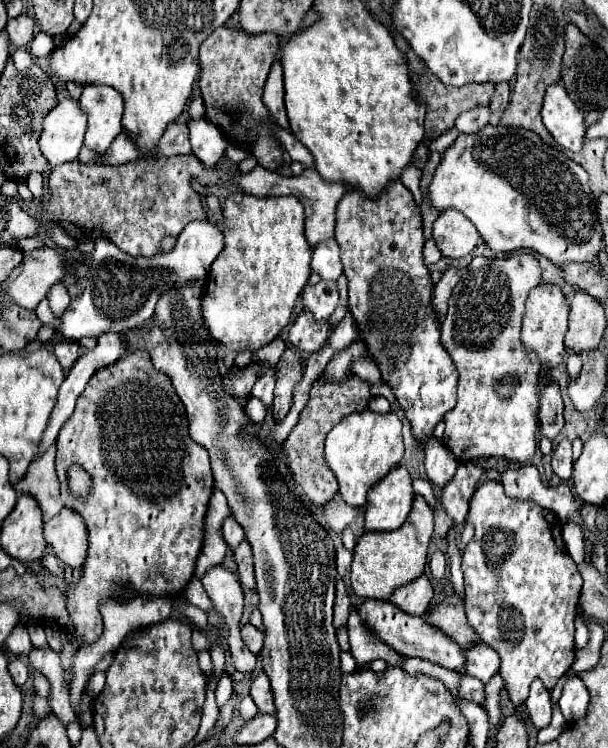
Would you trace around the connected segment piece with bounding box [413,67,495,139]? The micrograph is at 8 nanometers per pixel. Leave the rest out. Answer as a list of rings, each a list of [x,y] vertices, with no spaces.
[[[427,67],[423,69],[421,75],[413,77],[413,89],[419,95],[419,99],[425,103],[427,107],[427,115],[425,115],[425,135],[435,139],[441,137],[445,131],[453,129],[455,119],[463,113],[469,111],[471,107],[479,107],[483,103],[489,105],[493,93],[495,93],[495,85],[491,83],[483,83],[483,85],[467,85],[467,87],[447,87],[441,81],[435,79],[435,75],[431,75],[431,71],[427,71]]]

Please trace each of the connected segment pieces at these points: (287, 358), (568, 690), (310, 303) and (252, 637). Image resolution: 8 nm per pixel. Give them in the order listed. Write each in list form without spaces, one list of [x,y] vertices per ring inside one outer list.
[[[287,347],[275,365],[275,403],[273,417],[281,421],[293,403],[293,389],[301,381],[303,365],[295,347]]]
[[[579,677],[565,683],[563,695],[559,699],[559,707],[569,723],[575,719],[583,719],[583,715],[587,713],[587,687]]]
[[[319,281],[315,287],[305,285],[301,297],[305,309],[309,309],[315,319],[329,319],[341,301],[335,281]]]
[[[247,623],[247,625],[243,625],[241,627],[241,639],[243,639],[243,643],[249,647],[249,651],[251,653],[259,653],[261,651],[261,647],[263,647],[263,633],[259,631],[259,629],[255,629],[251,623]]]

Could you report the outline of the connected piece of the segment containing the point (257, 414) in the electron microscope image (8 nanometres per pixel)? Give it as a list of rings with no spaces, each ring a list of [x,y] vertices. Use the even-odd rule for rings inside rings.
[[[249,397],[249,399],[247,399],[245,415],[247,415],[253,423],[263,423],[265,413],[267,413],[267,409],[265,409],[265,405],[263,405],[257,397]]]

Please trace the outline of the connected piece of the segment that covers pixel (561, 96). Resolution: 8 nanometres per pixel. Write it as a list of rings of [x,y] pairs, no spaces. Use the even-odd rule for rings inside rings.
[[[561,85],[547,87],[543,99],[543,123],[553,139],[573,153],[579,153],[585,141],[585,115],[569,99]]]

